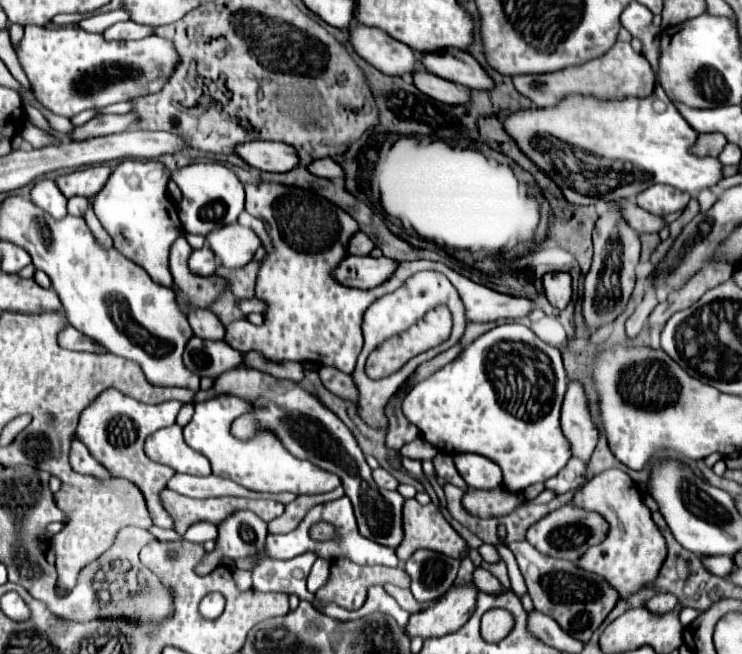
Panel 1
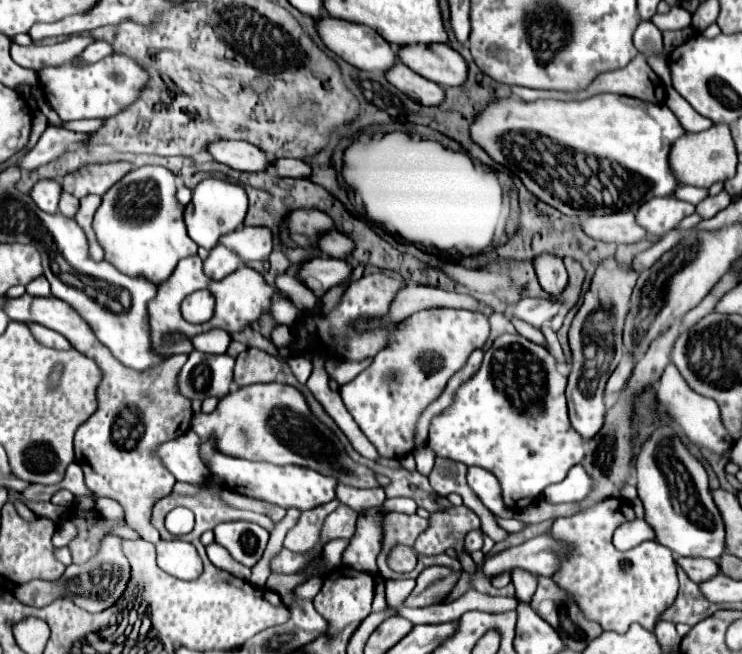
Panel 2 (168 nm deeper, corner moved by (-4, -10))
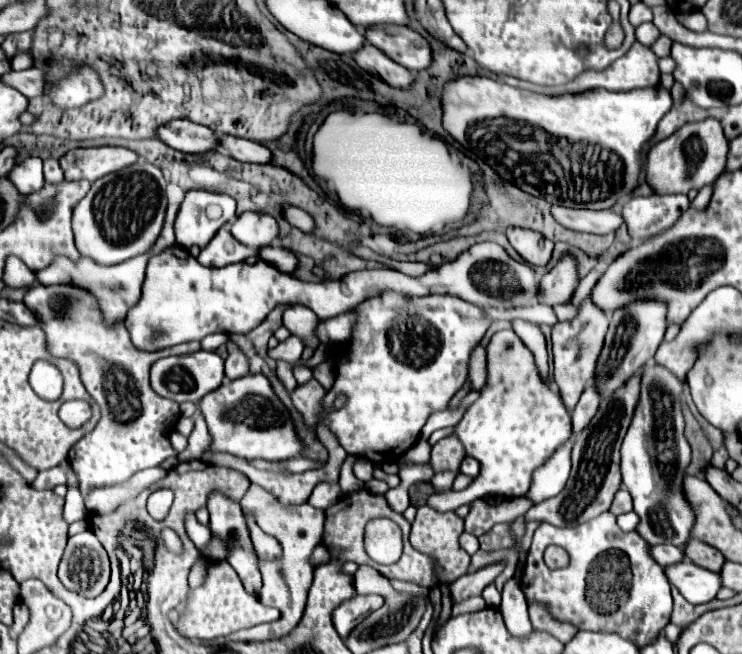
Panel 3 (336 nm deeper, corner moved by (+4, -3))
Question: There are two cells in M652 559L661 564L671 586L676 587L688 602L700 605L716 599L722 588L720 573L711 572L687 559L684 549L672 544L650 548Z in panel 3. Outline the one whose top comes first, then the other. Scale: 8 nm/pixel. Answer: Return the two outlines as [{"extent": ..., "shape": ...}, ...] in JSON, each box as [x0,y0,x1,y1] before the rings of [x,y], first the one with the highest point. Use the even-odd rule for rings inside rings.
[{"extent":[650,544,687,569],"shape":[[[672,544],[657,545],[650,548],[652,559],[656,560],[657,564],[666,569],[671,567],[671,564],[683,563],[687,556],[684,555],[684,549],[672,546]]]},{"extent":[665,559,722,605],"shape":[[[684,559],[683,563],[671,564],[665,569],[671,586],[676,587],[688,602],[700,605],[716,599],[722,588],[720,573],[711,572],[694,561]]]}]

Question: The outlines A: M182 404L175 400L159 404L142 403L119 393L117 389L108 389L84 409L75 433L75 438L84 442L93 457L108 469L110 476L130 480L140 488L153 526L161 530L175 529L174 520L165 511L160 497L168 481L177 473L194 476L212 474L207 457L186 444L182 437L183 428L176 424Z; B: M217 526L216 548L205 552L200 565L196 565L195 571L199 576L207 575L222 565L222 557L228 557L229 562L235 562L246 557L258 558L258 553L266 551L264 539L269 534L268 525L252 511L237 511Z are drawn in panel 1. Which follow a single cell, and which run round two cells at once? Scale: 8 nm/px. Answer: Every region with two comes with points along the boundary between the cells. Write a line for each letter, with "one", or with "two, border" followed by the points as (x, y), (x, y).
A: two, border (175, 424), (150, 434), (145, 439), (144, 452), (157, 462), (170, 466), (176, 473)
B: one

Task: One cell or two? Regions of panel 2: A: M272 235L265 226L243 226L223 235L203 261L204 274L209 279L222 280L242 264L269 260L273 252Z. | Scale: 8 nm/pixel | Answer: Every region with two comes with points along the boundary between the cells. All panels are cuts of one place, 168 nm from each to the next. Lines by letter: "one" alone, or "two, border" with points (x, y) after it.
A: two, border (219, 244), (223, 244), (233, 250), (243, 263)

